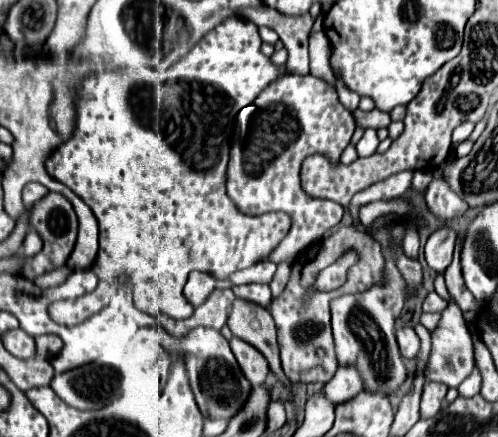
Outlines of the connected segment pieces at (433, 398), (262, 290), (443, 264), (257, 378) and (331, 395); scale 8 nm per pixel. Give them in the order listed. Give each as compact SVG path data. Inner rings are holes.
M436 382L424 384L422 400L420 400L420 418L432 418L440 412L446 390L448 390L448 386L444 386L444 384L436 384Z
M246 284L246 286L232 286L232 292L236 298L244 298L262 306L268 306L272 296L270 296L270 288L266 284Z
M440 228L434 234L430 234L426 242L426 262L430 268L436 272L444 272L450 262L452 262L452 252L454 252L454 230L450 228Z
M232 336L232 340L230 340L230 348L232 348L240 368L244 370L244 376L248 376L248 380L252 380L254 386L264 384L264 380L270 372L264 354L258 352L252 344L248 344L236 336Z
M338 368L334 378L324 384L322 394L334 406L352 400L360 392L360 376L356 376L354 368Z

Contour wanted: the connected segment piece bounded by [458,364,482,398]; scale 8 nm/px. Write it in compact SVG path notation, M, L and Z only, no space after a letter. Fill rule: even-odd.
M474 364L474 370L470 372L470 376L458 386L458 392L460 392L460 396L474 396L474 394L478 394L480 392L480 386L482 386L482 376L480 376L480 370L478 370L478 366Z

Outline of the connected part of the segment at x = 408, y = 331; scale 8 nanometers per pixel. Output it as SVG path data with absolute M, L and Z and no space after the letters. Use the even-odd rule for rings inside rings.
M402 328L396 332L398 338L398 346L400 346L400 354L402 358L414 358L420 350L420 338L414 332L414 328Z

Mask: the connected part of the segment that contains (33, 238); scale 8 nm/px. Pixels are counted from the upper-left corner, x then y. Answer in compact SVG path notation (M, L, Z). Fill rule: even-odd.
M30 230L28 236L24 238L22 252L24 252L24 256L34 256L34 254L38 254L38 252L42 250L42 246L44 246L44 242L42 242L42 238L38 236L38 232L36 232L36 230Z

